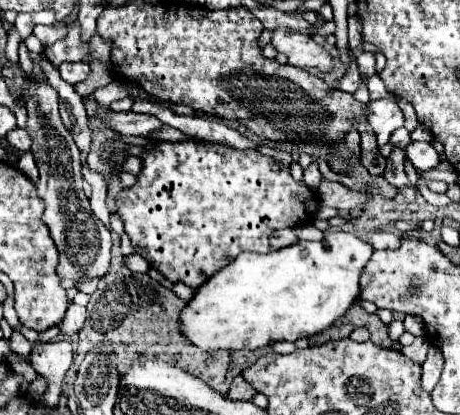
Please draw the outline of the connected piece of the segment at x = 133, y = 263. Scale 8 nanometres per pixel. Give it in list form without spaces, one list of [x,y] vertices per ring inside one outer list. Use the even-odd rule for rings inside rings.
[[[137,253],[125,257],[125,267],[129,267],[129,271],[133,271],[133,273],[147,273],[149,271],[149,263],[145,259],[141,259],[141,255],[137,255]]]

